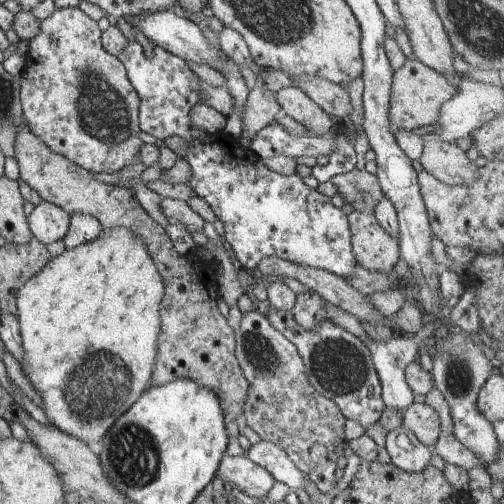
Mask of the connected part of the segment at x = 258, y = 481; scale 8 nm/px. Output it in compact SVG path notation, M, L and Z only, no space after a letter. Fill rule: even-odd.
M227 453L222 457L216 477L220 476L224 486L238 490L254 498L264 498L274 486L275 480L270 473L248 457L230 456Z

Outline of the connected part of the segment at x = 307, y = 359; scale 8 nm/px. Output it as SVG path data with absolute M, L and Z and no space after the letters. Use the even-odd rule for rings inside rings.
M275 307L263 308L272 326L296 345L310 382L317 392L333 400L346 419L358 421L365 429L374 426L380 420L385 404L370 349L358 337L331 320L305 329L294 318L292 311Z

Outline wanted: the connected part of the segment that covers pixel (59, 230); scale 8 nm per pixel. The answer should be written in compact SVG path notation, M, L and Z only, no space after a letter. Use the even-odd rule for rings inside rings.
M42 201L28 218L31 233L45 245L63 240L71 223L71 215L54 203Z

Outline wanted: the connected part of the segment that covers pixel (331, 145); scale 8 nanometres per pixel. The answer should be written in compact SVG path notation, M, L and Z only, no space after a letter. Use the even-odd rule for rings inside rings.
M276 119L262 128L252 138L249 146L262 159L284 155L298 158L298 156L331 155L335 150L336 137L316 137L310 134L306 137L291 135Z

